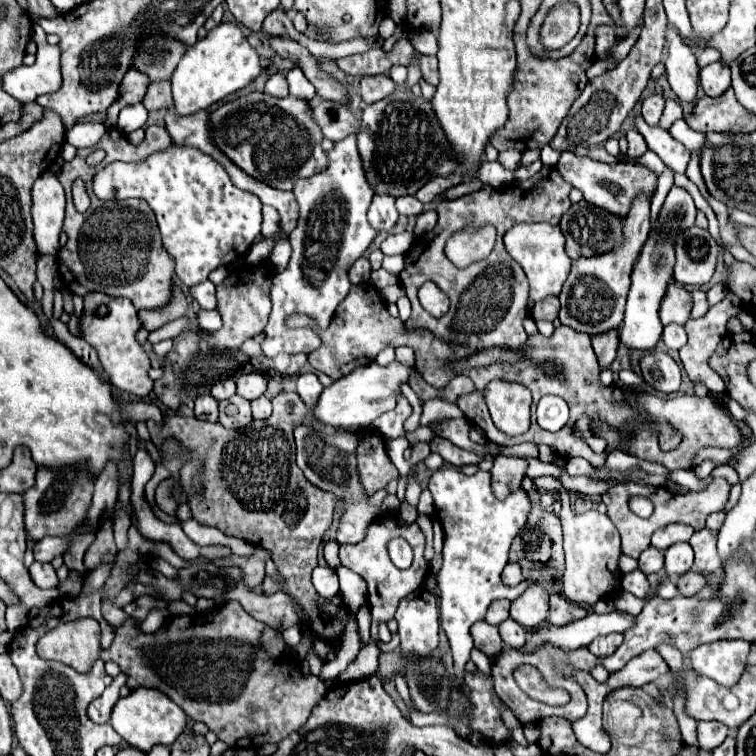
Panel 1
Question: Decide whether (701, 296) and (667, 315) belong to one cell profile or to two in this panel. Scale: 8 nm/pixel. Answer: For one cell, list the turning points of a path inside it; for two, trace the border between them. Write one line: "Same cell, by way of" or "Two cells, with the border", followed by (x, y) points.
Two cells, with the border (690, 318), (693, 304), (691, 289)

